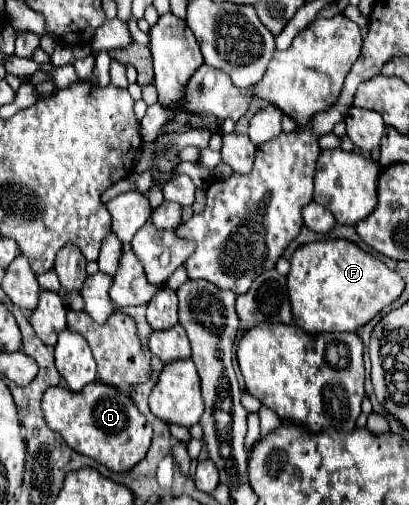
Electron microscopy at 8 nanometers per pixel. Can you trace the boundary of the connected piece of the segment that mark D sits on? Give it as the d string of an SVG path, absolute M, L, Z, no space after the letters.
M98 381L86 385L80 393L70 391L66 385L48 387L42 397L42 413L48 427L60 433L74 451L100 461L112 471L130 471L146 457L152 441L152 427L134 407L134 401Z

